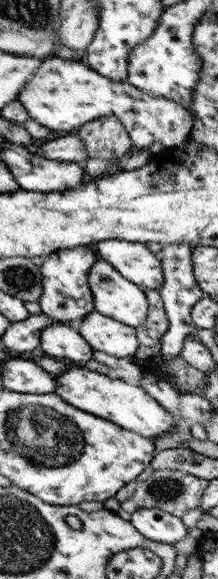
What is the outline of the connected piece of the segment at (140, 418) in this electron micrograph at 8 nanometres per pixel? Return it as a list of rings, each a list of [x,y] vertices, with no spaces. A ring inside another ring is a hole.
[[[66,363],[66,369],[54,378],[54,393],[67,404],[74,406],[87,414],[114,422],[123,429],[135,431],[149,440],[171,432],[173,425],[170,413],[163,410],[140,386],[131,386],[125,380],[118,379],[114,374],[103,375],[87,369]]]

